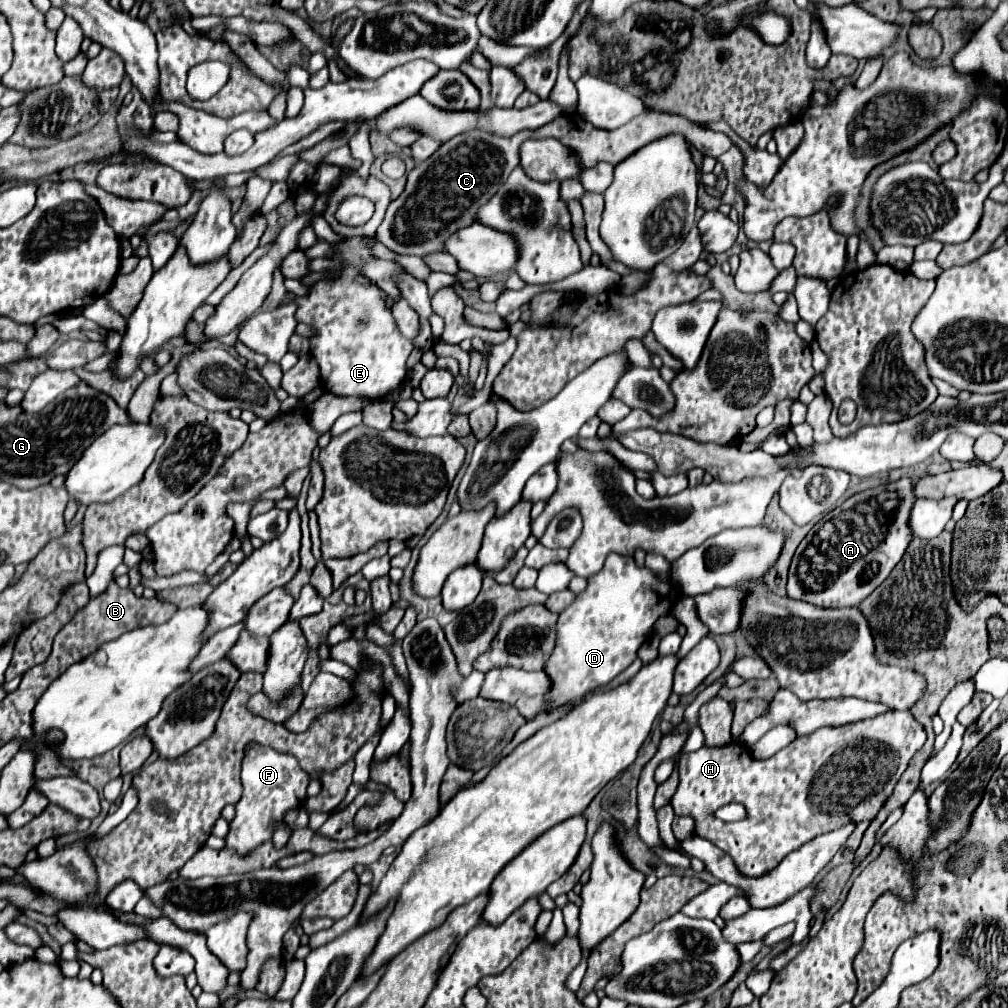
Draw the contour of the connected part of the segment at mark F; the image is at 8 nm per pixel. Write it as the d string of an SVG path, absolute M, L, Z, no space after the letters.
M251 743L245 749L243 757L243 795L235 805L235 817L229 823L229 833L225 835L225 849L231 849L239 855L249 855L253 849L271 841L277 825L283 823L285 813L303 805L307 797L309 775L299 767L295 757L281 755L271 747Z

